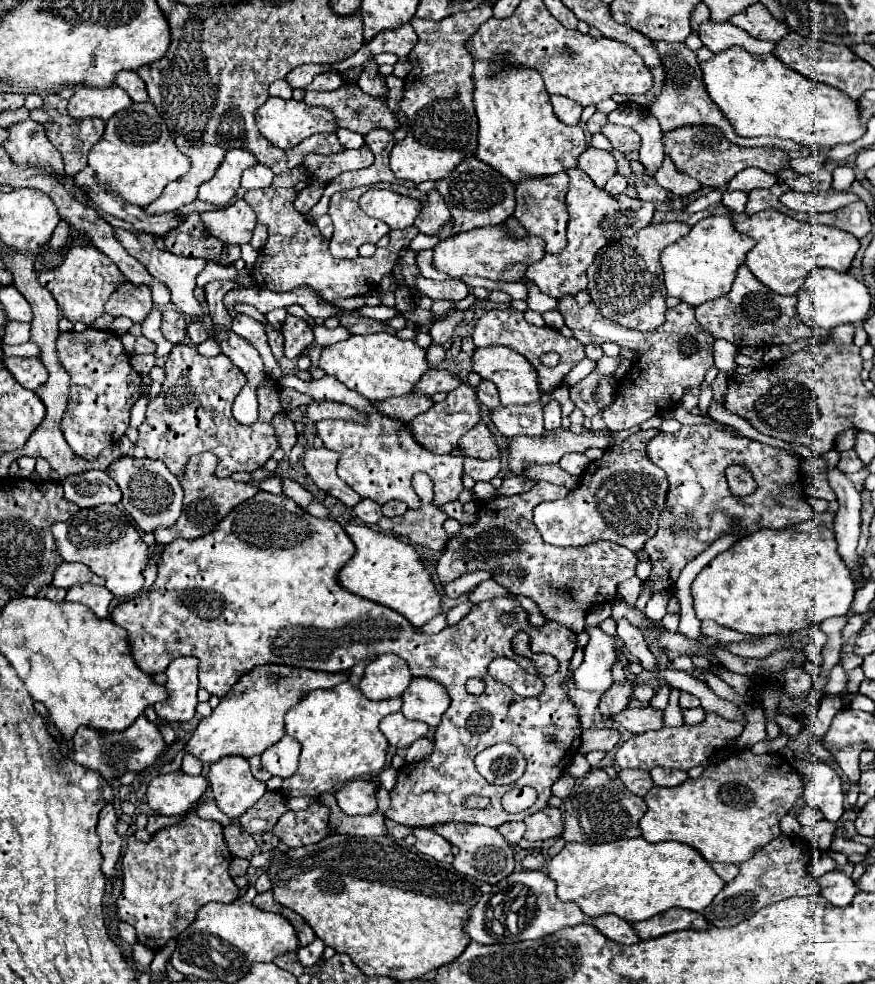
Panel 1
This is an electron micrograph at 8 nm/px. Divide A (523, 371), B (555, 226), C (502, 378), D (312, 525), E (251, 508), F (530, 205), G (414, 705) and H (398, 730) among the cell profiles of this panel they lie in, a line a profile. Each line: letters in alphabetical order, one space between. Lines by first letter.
A C
B F
D E
G
H

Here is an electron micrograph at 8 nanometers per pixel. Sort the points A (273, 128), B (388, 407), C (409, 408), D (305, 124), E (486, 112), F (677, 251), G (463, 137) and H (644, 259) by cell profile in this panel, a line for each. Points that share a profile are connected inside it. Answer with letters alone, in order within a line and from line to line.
A D
B C
E
F
G
H

